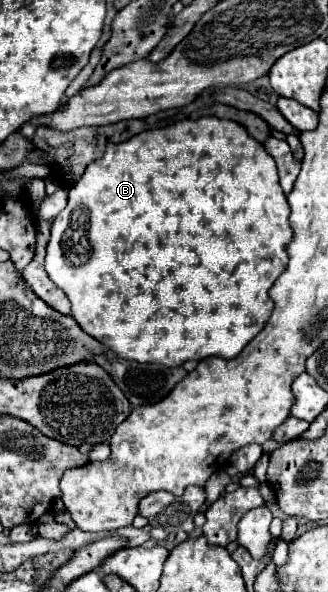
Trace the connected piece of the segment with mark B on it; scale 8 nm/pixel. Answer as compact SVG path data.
M200 117L196 121L184 119L172 127L142 131L118 145L110 143L102 159L96 159L86 167L84 175L68 191L66 209L60 211L60 215L52 223L52 235L46 253L46 273L70 299L72 317L78 321L78 325L122 359L132 359L138 363L160 363L166 367L180 367L188 359L202 361L212 355L234 359L244 349L244 345L264 327L266 319L272 313L272 299L268 297L268 289L286 269L286 245L290 245L292 241L292 227L288 223L288 215L290 207L278 183L274 157L270 157L264 147L258 145L258 141L254 141L246 133L246 129L242 129L242 125L230 119L216 117Z

